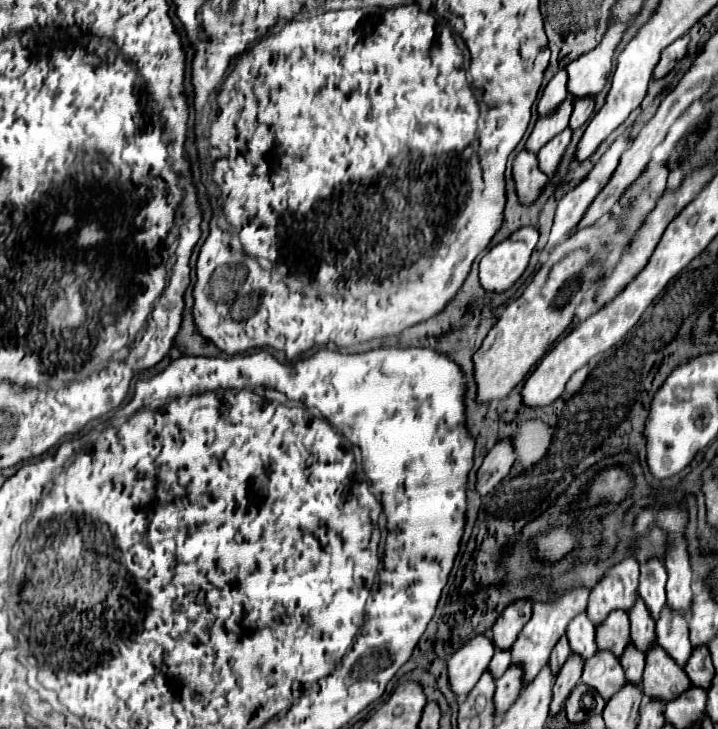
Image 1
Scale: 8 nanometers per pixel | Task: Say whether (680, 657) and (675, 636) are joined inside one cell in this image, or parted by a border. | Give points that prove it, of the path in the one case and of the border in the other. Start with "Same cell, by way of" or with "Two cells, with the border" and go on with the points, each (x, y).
Same cell, by way of (674, 653)

